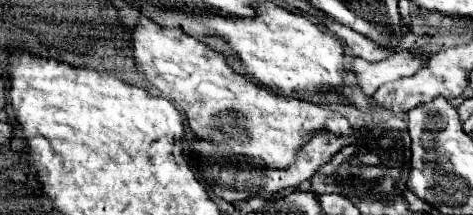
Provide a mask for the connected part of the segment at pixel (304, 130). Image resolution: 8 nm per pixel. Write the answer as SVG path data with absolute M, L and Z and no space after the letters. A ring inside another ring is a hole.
M141 17L135 27L135 33L133 33L133 49L135 49L137 67L147 75L151 85L155 85L159 91L163 91L163 95L167 99L171 99L181 111L185 111L189 127L193 129L193 133L197 131L195 135L199 139L215 143L215 129L217 129L217 131L221 131L221 137L235 141L235 143L231 143L231 145L235 145L235 153L259 159L261 163L265 163L271 169L285 169L291 163L295 163L297 153L319 131L331 131L337 137L349 137L355 133L353 127L349 125L349 121L345 117L341 117L339 113L329 111L321 105L303 101L303 99L275 95L269 89L265 89L263 85L255 83L253 79L239 75L237 71L233 71L227 65L227 59L221 53L217 53L209 45L185 35L179 27L163 27L163 25L153 23L147 17Z

